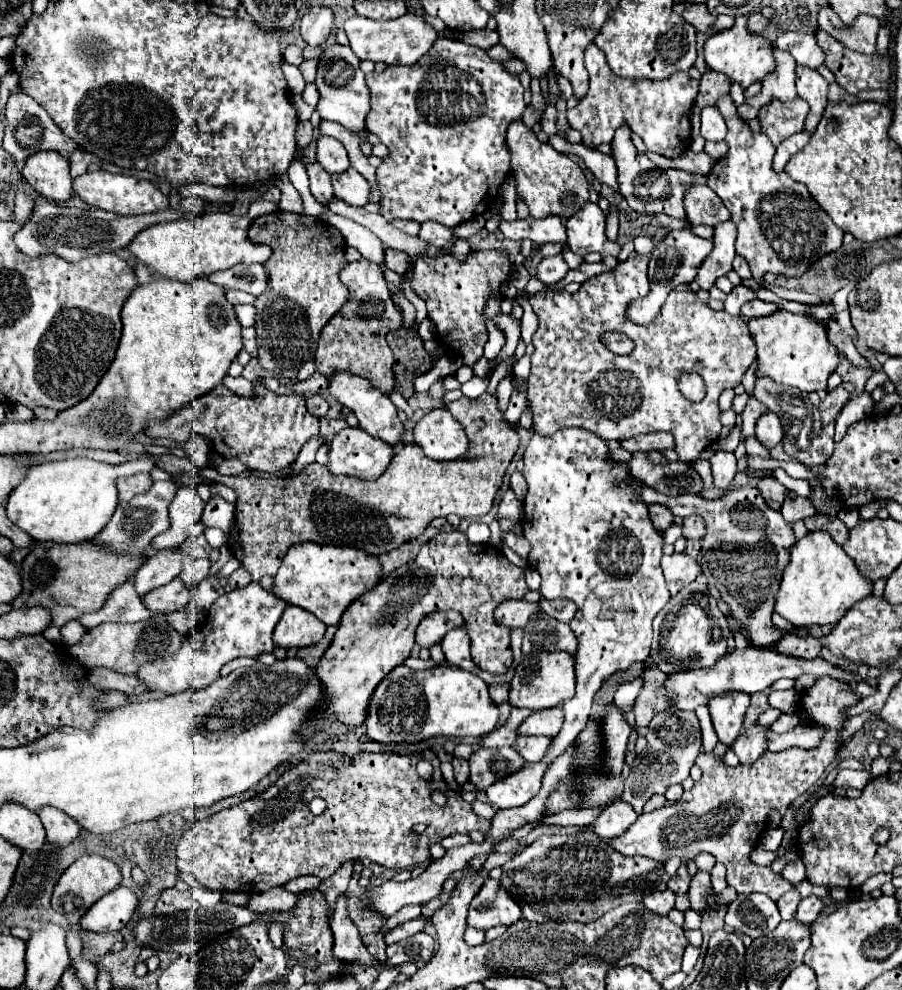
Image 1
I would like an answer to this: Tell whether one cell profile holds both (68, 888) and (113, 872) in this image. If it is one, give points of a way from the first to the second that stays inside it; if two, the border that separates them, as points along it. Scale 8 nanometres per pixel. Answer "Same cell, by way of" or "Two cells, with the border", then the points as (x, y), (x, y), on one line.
Same cell, by way of (78, 877), (99, 864)

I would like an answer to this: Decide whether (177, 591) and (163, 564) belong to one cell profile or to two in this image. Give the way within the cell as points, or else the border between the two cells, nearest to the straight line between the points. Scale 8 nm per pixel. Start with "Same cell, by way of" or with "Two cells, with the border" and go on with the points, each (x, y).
Two cells, with the border (141, 598), (145, 597), (146, 593), (150, 593), (150, 591), (166, 585), (172, 579), (179, 577)

